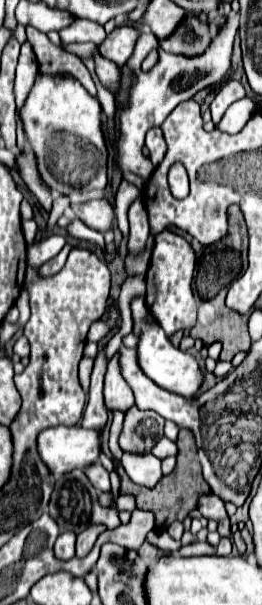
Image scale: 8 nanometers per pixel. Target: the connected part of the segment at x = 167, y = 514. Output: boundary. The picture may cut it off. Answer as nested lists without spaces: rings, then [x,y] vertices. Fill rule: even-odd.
[[[180,429],[176,441],[178,454],[176,456],[177,463],[175,471],[167,477],[163,477],[159,481],[159,485],[155,485],[153,489],[145,489],[141,485],[135,485],[127,475],[121,465],[117,465],[117,471],[121,473],[121,493],[133,493],[137,497],[137,507],[145,509],[145,511],[153,511],[157,517],[157,529],[167,529],[173,521],[183,521],[187,517],[187,513],[191,509],[195,509],[197,501],[201,495],[211,493],[209,485],[205,483],[203,475],[201,475],[201,463],[197,457],[197,445],[195,445],[195,437],[189,429]]]

